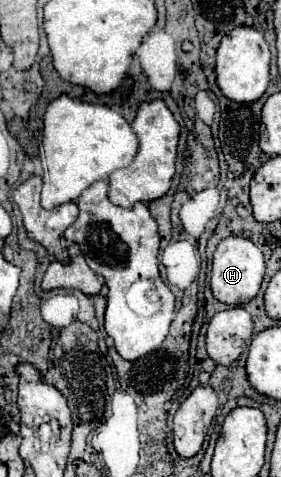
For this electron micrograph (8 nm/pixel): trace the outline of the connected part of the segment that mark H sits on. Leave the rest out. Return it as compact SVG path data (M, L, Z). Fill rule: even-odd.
M228 237L222 239L214 251L212 259L212 277L210 287L212 295L226 305L246 305L252 301L260 289L260 283L264 279L264 255L262 251L244 237Z

